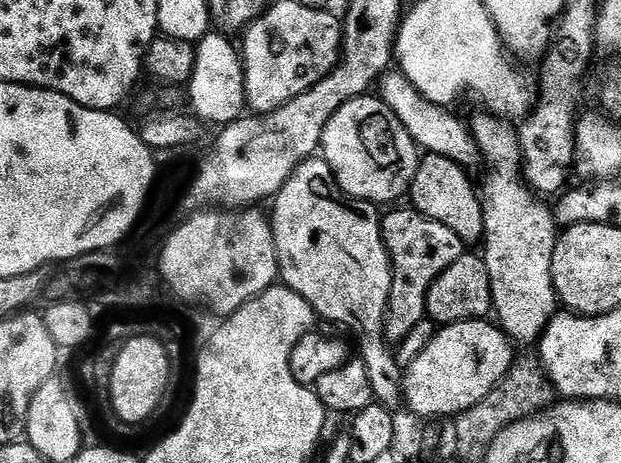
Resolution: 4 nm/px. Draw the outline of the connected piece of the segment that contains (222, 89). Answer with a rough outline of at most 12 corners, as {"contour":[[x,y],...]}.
{"contour":[[212,30],[185,88],[204,125],[245,112],[243,61]]}

